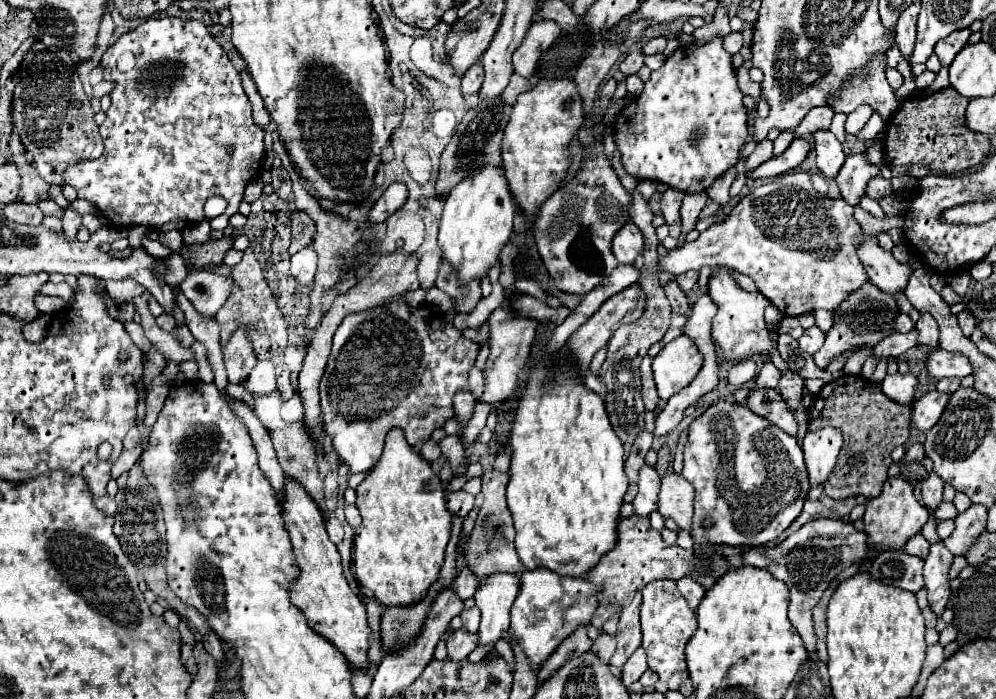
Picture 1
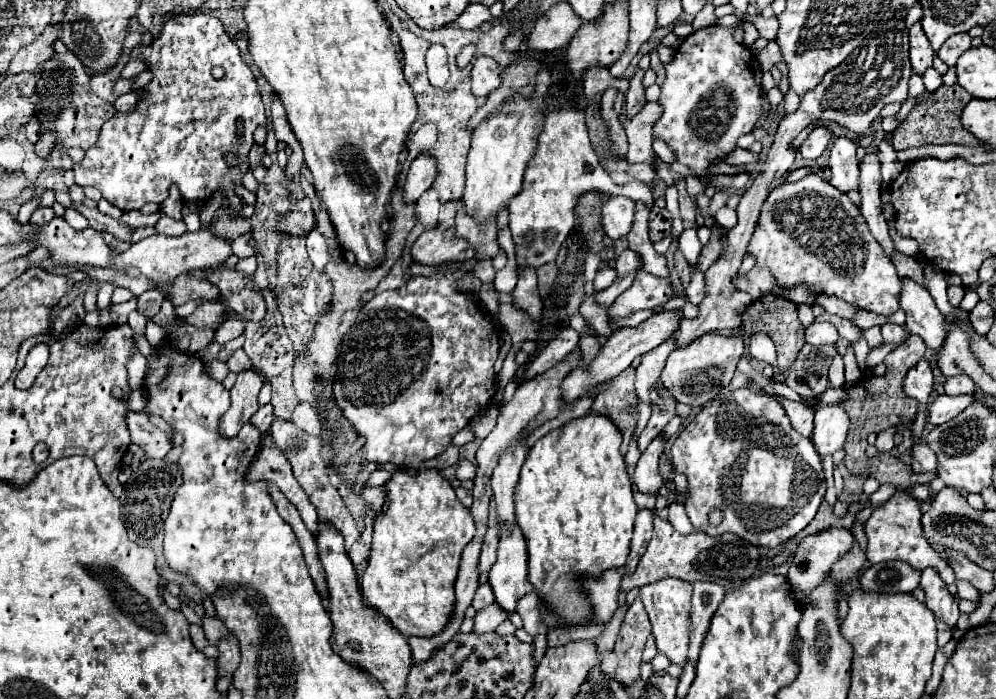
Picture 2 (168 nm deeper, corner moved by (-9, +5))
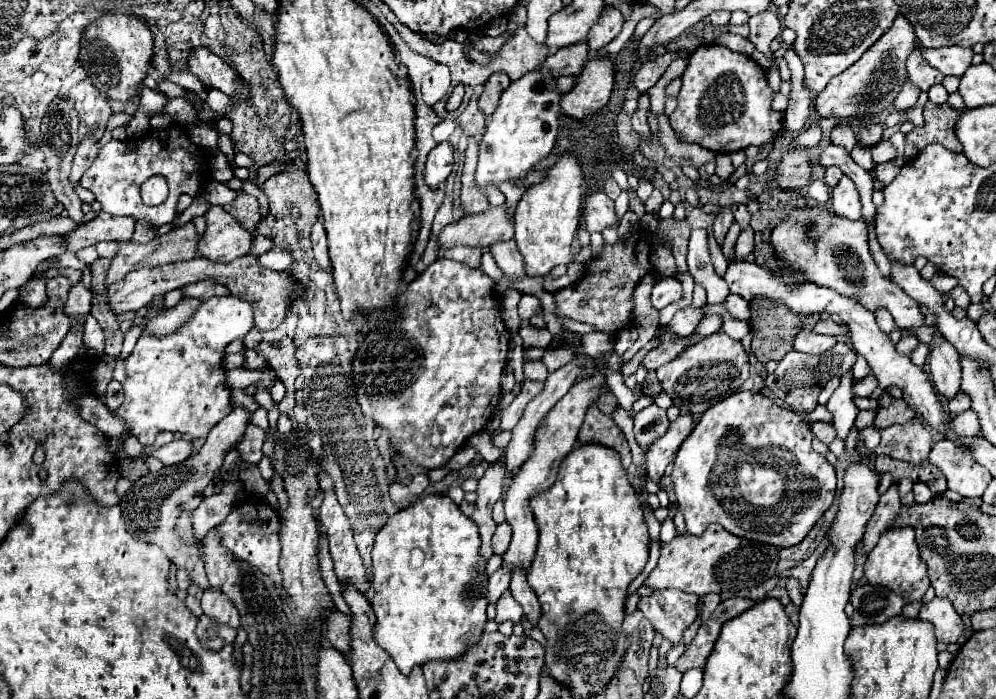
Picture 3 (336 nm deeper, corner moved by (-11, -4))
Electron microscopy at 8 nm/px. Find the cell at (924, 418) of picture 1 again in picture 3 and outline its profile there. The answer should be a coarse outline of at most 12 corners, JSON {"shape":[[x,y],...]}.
{"shape":[[972,409],[950,419],[950,429],[960,437],[980,431]]}

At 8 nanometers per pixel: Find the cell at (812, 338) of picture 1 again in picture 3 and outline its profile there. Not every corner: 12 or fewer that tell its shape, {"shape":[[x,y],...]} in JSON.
{"shape":[[800,331],[794,349],[824,353],[836,345],[836,337]]}

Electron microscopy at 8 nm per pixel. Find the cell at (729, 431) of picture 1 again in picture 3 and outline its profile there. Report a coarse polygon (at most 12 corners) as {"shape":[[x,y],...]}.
{"shape":[[732,393],[674,457],[690,535],[778,549],[832,505],[808,423]]}

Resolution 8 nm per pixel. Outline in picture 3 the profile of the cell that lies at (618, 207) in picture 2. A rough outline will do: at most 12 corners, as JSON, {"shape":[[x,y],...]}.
{"shape":[[604,191],[584,199],[590,233],[618,227],[614,201]]}

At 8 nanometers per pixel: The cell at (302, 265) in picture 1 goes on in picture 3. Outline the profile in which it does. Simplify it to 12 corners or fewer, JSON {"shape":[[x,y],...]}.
{"shape":[[324,225],[312,227],[312,249],[320,269],[330,265],[328,237]]}

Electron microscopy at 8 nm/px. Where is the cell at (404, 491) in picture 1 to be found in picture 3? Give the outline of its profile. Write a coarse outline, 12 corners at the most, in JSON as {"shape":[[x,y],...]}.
{"shape":[[448,495],[372,549],[372,637],[408,675],[486,623],[476,525]]}

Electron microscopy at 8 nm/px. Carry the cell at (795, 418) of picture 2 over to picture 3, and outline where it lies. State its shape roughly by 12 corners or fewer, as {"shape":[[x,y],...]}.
{"shape":[[810,423],[810,431],[826,445],[834,441],[834,427]]}

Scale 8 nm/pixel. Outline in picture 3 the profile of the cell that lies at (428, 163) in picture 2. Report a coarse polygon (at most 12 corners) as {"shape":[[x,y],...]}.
{"shape":[[438,143],[426,159],[424,183],[436,189],[454,167],[450,143]]}

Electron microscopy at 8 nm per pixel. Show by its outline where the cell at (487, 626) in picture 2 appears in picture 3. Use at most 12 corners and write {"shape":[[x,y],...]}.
{"shape":[[510,591],[496,603],[496,623],[522,621],[522,607]]}

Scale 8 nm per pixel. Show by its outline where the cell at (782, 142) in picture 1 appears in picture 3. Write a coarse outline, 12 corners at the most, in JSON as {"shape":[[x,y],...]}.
{"shape":[[904,15],[814,99],[818,119],[882,115],[908,79]]}

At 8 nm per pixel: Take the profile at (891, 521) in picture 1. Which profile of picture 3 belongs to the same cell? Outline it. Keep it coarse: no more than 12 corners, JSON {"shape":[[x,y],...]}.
{"shape":[[890,527],[864,563],[868,583],[922,601],[930,587],[912,527]]}

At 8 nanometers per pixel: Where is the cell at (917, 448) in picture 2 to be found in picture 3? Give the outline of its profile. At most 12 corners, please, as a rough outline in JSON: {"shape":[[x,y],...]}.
{"shape":[[914,417],[880,431],[876,455],[926,463],[932,435]]}

